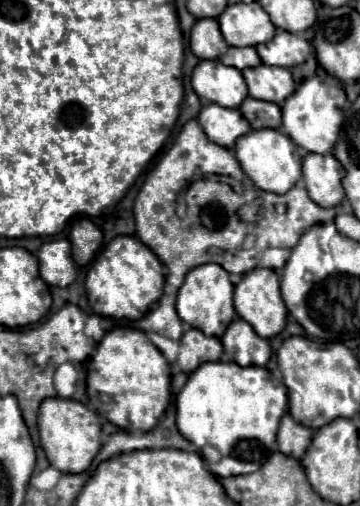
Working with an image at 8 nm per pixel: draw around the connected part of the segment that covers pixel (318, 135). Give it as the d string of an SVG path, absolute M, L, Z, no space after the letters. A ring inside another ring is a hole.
M320 76L308 78L304 80L292 96L288 96L288 100L282 106L282 126L284 132L290 136L290 140L314 154L330 154L336 138L338 138L338 130L342 126L344 120L344 112L342 108L336 104L336 98L330 94L330 88L326 82L322 82Z

